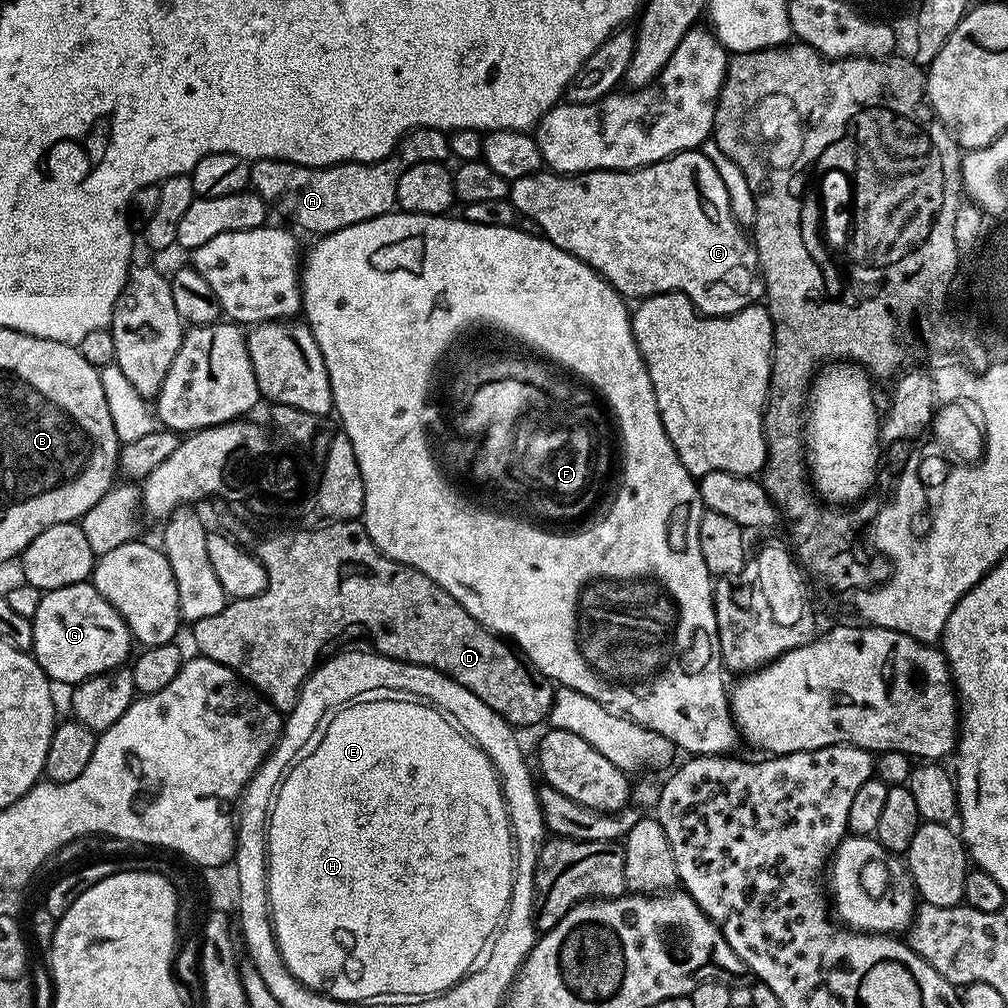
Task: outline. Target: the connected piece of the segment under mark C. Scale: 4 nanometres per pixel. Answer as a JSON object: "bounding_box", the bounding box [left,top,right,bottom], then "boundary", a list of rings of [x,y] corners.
{"bounding_box":[510,151,764,316],"boundary":[[[703,151],[679,152],[645,168],[631,168],[628,172],[594,171],[561,175],[551,170],[541,170],[533,176],[523,176],[511,181],[510,199],[521,217],[538,222],[544,239],[566,250],[574,258],[586,262],[586,266],[590,266],[602,279],[613,284],[617,292],[625,298],[660,296],[664,292],[683,292],[701,313],[710,316],[732,316],[743,308],[757,303],[764,296],[764,277],[760,271],[760,260],[756,257],[756,245],[749,237],[748,240],[744,237],[745,229],[737,222],[736,215],[732,212],[730,198],[726,194],[726,182],[722,182],[718,164],[710,162],[708,154]]]}

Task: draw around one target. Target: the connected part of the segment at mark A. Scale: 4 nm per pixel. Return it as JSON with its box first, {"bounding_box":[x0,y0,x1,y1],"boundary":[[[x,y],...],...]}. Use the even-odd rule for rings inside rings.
{"bounding_box":[250,128,449,234],"boundary":[[[415,128],[397,142],[396,148],[387,158],[375,160],[373,164],[331,164],[328,168],[307,168],[301,164],[287,164],[285,160],[257,160],[250,168],[250,188],[268,203],[269,209],[276,211],[277,208],[286,219],[293,220],[297,229],[305,228],[315,234],[327,234],[393,211],[397,207],[396,191],[402,173],[410,170],[410,166],[418,166],[418,162],[444,162],[449,156],[448,136],[441,129]]]}

